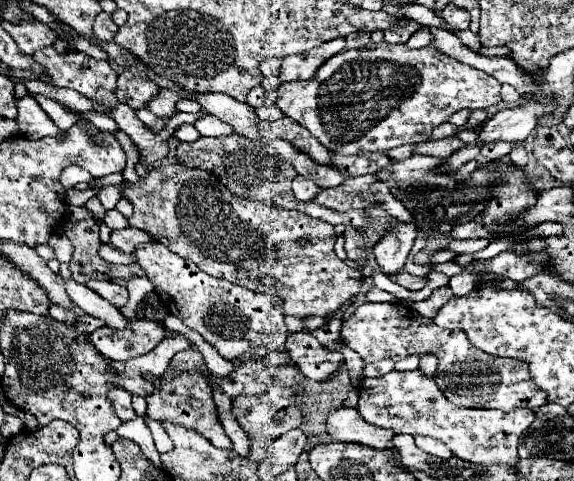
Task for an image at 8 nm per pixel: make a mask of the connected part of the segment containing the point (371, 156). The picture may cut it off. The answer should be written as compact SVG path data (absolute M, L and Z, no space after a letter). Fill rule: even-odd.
M361 153L355 157L343 157L343 155L333 155L335 165L339 165L341 169L349 171L349 175L367 175L367 173L377 173L385 167L389 167L389 163L393 163L391 157L387 157L385 153Z

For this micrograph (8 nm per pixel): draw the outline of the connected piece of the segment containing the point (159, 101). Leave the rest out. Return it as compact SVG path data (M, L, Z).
M161 91L157 99L149 101L149 107L147 107L147 109L149 109L153 115L157 115L159 119L163 119L163 117L169 117L169 115L175 113L175 103L177 103L179 99L181 99L179 93Z

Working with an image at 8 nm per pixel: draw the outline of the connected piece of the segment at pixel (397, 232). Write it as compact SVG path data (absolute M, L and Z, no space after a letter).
M395 219L389 223L389 235L383 235L373 247L375 259L383 269L383 273L393 275L399 269L403 269L415 237L417 237L415 223L401 223Z

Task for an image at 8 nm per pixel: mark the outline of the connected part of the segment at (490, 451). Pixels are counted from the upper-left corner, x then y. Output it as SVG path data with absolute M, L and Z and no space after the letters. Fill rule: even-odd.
M391 371L383 377L365 379L359 387L357 411L367 423L375 427L393 429L395 433L407 433L413 437L427 435L441 439L453 451L453 455L477 465L517 463L519 437L535 419L529 409L513 409L509 413L501 413L489 409L455 407L439 391L435 379L427 379L421 371Z

